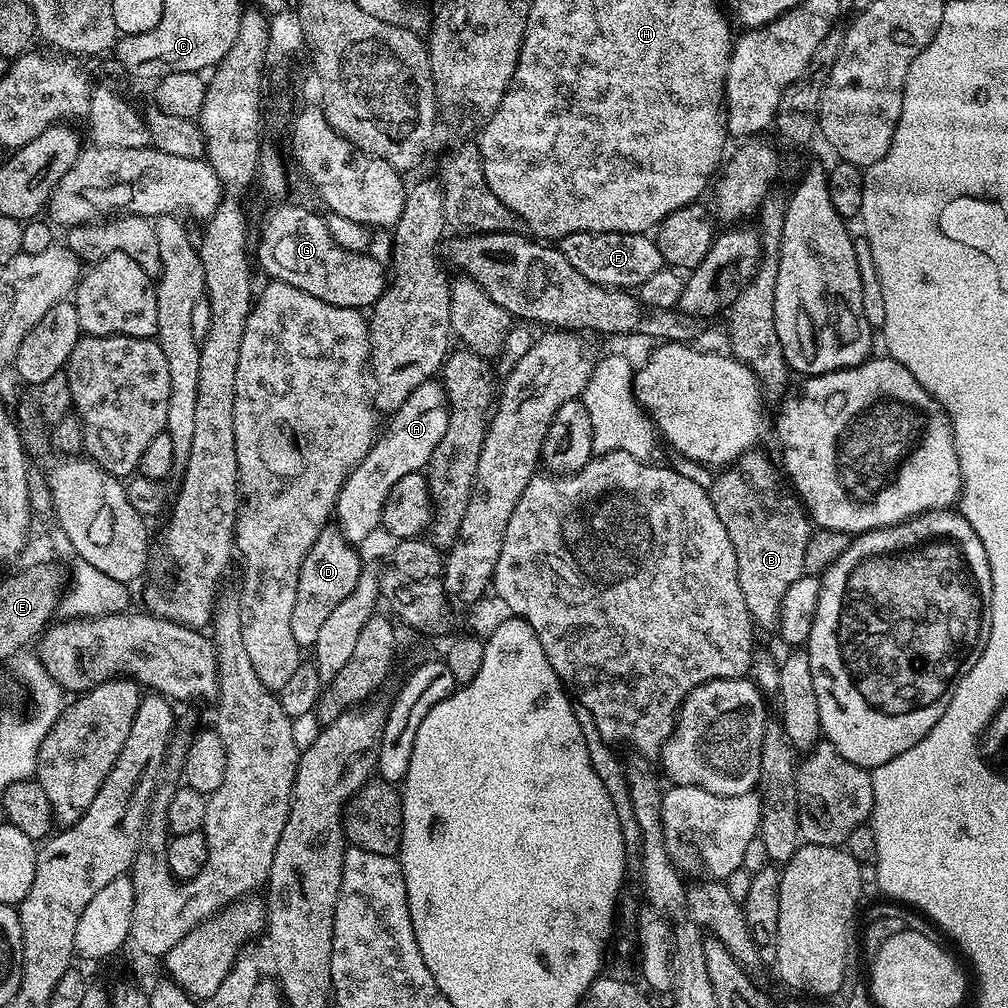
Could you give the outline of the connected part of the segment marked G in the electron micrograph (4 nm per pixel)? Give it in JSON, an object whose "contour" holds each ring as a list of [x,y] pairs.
{"contour":[[[284,204],[269,214],[268,221],[260,232],[260,241],[257,244],[255,241],[254,244],[254,260],[259,267],[260,264],[264,267],[268,278],[298,286],[298,290],[306,290],[306,294],[314,294],[314,298],[322,298],[322,302],[330,302],[343,308],[371,309],[386,287],[385,265],[383,268],[372,254],[351,252],[338,246],[338,242],[334,242],[330,234],[327,219],[308,208],[299,208],[296,204]]]}

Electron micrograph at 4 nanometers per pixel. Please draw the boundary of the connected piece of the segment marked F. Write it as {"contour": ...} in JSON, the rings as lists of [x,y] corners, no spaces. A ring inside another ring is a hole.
{"contour":[[[579,232],[566,234],[558,241],[560,253],[590,282],[603,288],[636,290],[646,278],[658,274],[666,265],[655,239],[642,232]]]}

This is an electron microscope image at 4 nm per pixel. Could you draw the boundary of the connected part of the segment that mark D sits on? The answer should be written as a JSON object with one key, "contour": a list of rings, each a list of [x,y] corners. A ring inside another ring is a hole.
{"contour":[[[336,526],[325,528],[322,534],[318,534],[314,546],[310,546],[298,578],[298,594],[292,619],[294,642],[298,642],[301,649],[311,649],[318,642],[318,633],[322,631],[326,617],[333,612],[334,606],[338,606],[338,602],[342,602],[342,598],[349,596],[354,586],[358,586],[362,561],[356,552],[359,551]]]}

